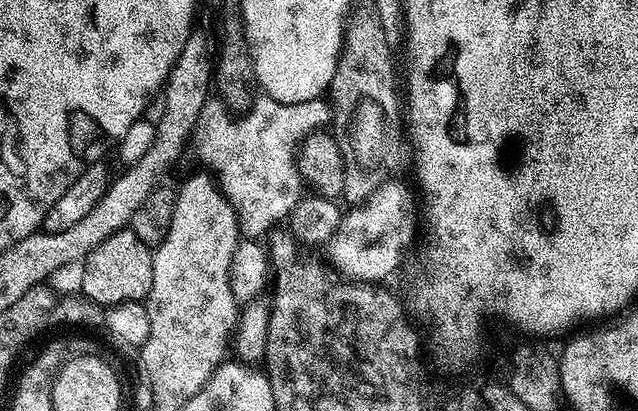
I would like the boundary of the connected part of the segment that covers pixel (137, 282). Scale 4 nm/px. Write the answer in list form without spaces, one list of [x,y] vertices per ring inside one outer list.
[[[132,228],[119,229],[117,233],[98,243],[98,247],[94,247],[94,251],[90,251],[90,255],[84,258],[79,266],[79,292],[102,306],[144,301],[154,279],[152,255],[153,250],[149,249],[146,243],[142,243],[138,235],[134,235]]]

